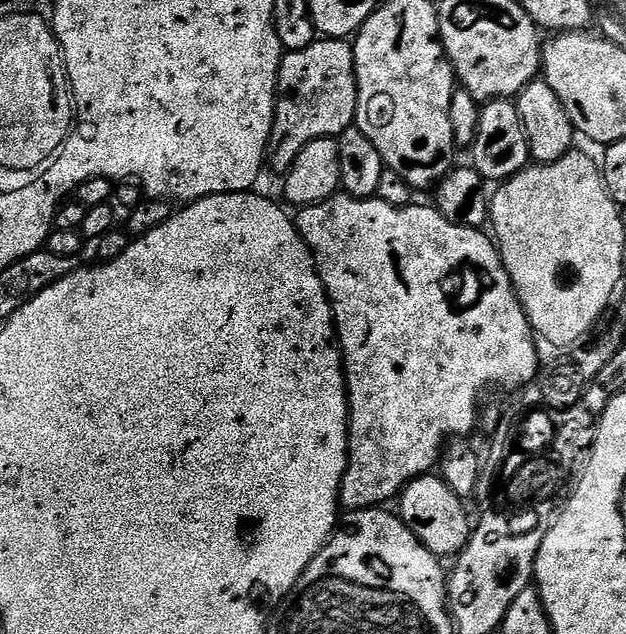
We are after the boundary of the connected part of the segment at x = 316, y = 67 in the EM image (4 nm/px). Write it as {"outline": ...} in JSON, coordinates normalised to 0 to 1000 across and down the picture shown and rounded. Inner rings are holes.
{"outline":[[[516,58],[492,76],[450,87],[444,109],[444,153],[438,170],[438,208],[423,260],[444,278],[466,265],[473,246],[498,221],[538,219],[567,197],[572,185],[572,128],[565,112],[565,76],[545,60]]]}

